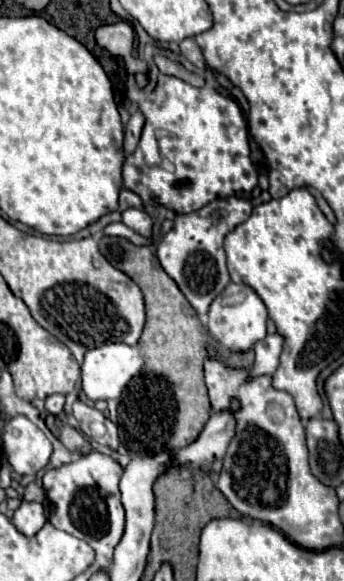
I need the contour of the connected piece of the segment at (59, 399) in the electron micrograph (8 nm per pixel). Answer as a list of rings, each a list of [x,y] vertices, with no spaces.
[[[52,394],[46,398],[46,410],[54,416],[60,416],[64,412],[64,396],[62,394]]]

